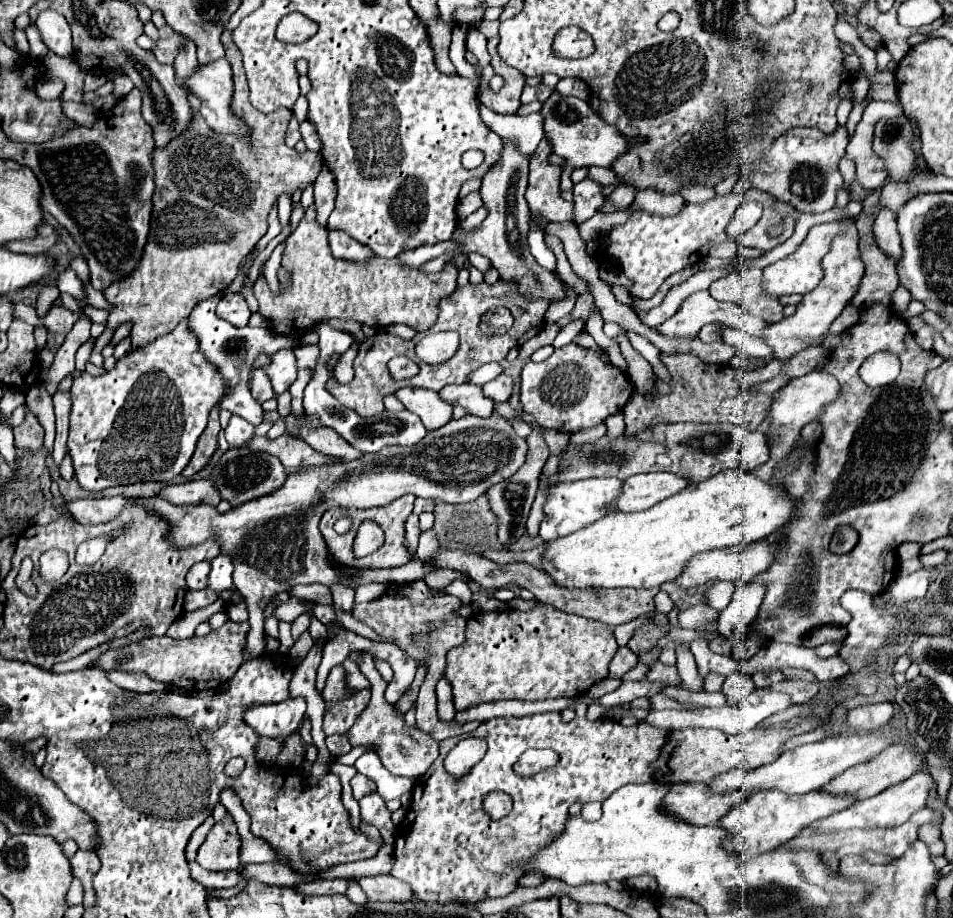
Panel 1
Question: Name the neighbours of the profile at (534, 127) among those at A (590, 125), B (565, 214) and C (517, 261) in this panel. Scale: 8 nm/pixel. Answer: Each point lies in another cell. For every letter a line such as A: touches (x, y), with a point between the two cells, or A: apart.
A: touches (542, 123)
B: touches (537, 147)
C: touches (516, 148)

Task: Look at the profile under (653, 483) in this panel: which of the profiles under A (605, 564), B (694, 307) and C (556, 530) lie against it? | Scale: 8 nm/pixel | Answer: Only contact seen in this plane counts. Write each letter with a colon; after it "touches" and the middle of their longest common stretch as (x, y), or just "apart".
A: touches (654, 504)
B: apart
C: touches (617, 496)

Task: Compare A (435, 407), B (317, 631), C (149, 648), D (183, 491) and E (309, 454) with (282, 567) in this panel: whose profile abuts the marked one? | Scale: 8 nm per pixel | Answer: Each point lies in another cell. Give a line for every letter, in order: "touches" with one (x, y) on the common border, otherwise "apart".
A: touches (440, 426)
B: apart
C: touches (246, 640)
D: touches (185, 504)
E: touches (318, 465)

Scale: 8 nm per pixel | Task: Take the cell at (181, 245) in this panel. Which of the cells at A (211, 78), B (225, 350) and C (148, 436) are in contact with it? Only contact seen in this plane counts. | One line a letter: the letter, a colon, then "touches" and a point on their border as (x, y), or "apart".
A: touches (232, 109)
B: touches (201, 301)
C: touches (158, 336)

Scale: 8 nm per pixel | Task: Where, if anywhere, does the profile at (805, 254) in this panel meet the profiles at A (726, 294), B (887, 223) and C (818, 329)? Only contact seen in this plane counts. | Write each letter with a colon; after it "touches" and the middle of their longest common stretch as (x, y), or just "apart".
A: touches (763, 286)
B: apart
C: touches (824, 256)

